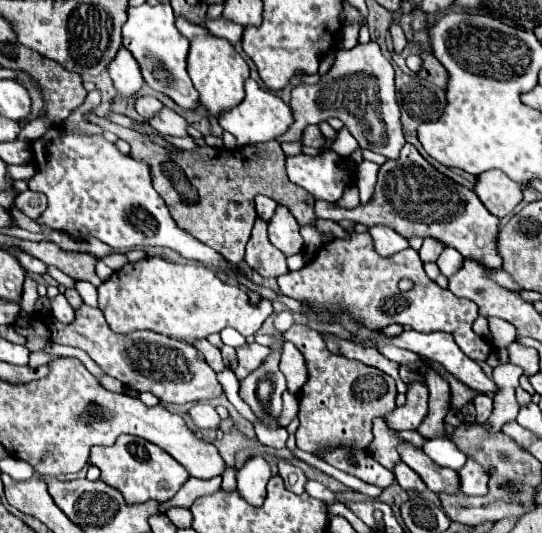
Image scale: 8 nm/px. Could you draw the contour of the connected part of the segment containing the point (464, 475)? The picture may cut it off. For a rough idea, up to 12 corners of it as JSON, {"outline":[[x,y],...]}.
{"outline":[[473,457],[457,471],[459,491],[485,495],[489,471]]}

